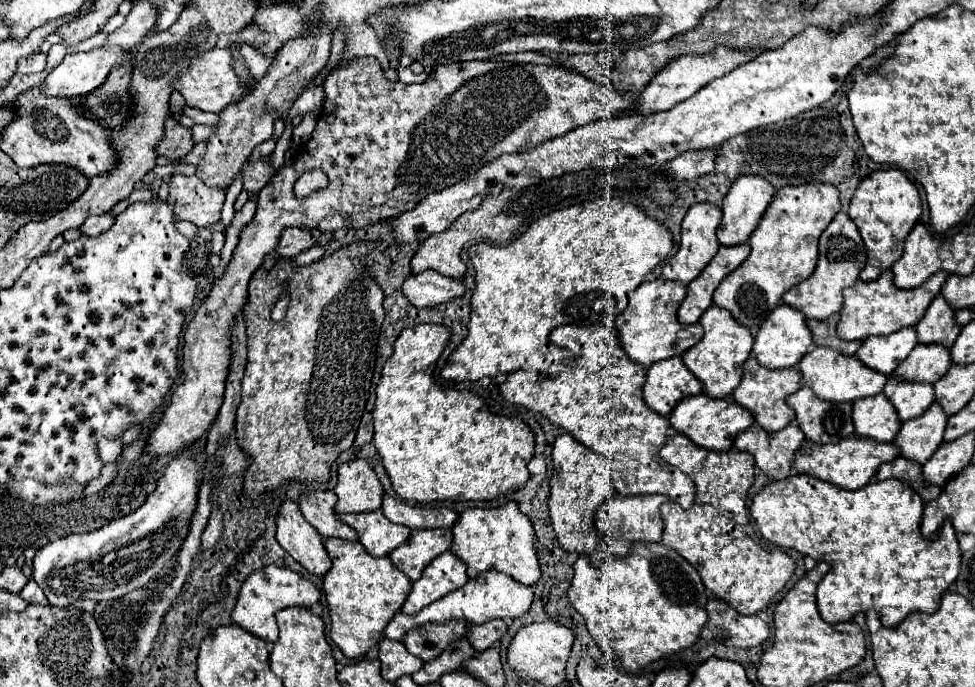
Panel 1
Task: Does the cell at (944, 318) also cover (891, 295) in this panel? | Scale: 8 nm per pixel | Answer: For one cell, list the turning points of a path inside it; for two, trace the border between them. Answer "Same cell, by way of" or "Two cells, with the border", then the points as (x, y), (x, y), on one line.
Two cells, with the border (916, 326), (920, 322), (920, 319), (924, 318), (924, 315), (926, 314), (926, 311), (928, 310), (930, 303), (938, 295), (941, 294)

